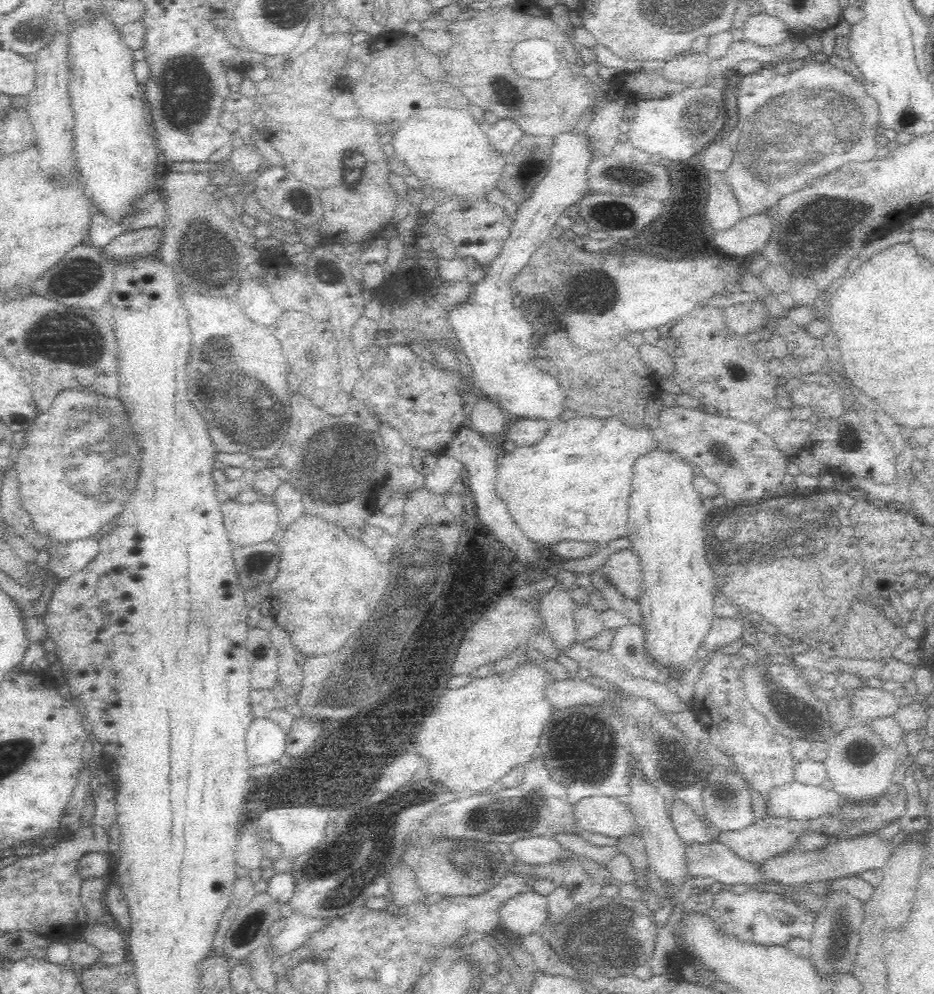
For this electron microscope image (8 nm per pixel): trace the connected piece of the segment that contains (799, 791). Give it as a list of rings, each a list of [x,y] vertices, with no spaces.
[[[788,782],[774,786],[764,796],[766,810],[772,816],[788,818],[816,818],[828,812],[836,812],[840,798],[834,790],[824,790],[820,786],[808,786],[800,782]]]

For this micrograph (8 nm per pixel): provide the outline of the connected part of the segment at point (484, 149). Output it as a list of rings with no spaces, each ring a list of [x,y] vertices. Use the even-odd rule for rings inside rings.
[[[426,108],[420,116],[412,116],[406,120],[402,128],[394,136],[394,152],[400,160],[404,160],[420,180],[428,184],[450,190],[450,194],[460,196],[486,196],[490,190],[498,186],[506,170],[506,158],[494,144],[486,132],[474,122],[470,112],[450,110],[450,108]],[[456,186],[456,192],[452,192]]]

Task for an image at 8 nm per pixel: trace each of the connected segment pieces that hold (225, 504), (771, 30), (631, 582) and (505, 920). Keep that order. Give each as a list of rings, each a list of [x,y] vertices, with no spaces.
[[[231,494],[222,499],[221,509],[231,543],[237,547],[270,541],[274,536],[277,509],[268,502],[239,503]]]
[[[760,12],[749,14],[746,22],[737,22],[744,34],[744,38],[752,40],[758,46],[770,46],[786,40],[790,34],[786,30],[786,23],[777,16]]]
[[[624,548],[616,554],[611,554],[602,566],[593,571],[593,575],[604,581],[606,585],[616,588],[626,598],[638,600],[642,594],[643,570],[638,555],[631,548]]]
[[[535,891],[516,895],[501,908],[501,922],[511,935],[541,935],[549,920],[548,897]]]

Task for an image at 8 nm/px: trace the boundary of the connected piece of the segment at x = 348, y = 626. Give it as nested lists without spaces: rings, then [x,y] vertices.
[[[302,514],[284,530],[280,542],[280,570],[270,582],[270,601],[273,605],[271,615],[276,624],[291,636],[293,645],[303,656],[336,650],[340,636],[344,636],[346,642],[354,630],[360,628],[362,622],[374,612],[376,602],[386,588],[386,578],[388,568],[384,568],[384,562],[380,562],[376,554],[368,550],[368,546],[360,546],[356,538],[348,538],[346,530],[338,526],[332,526],[316,516]]]

